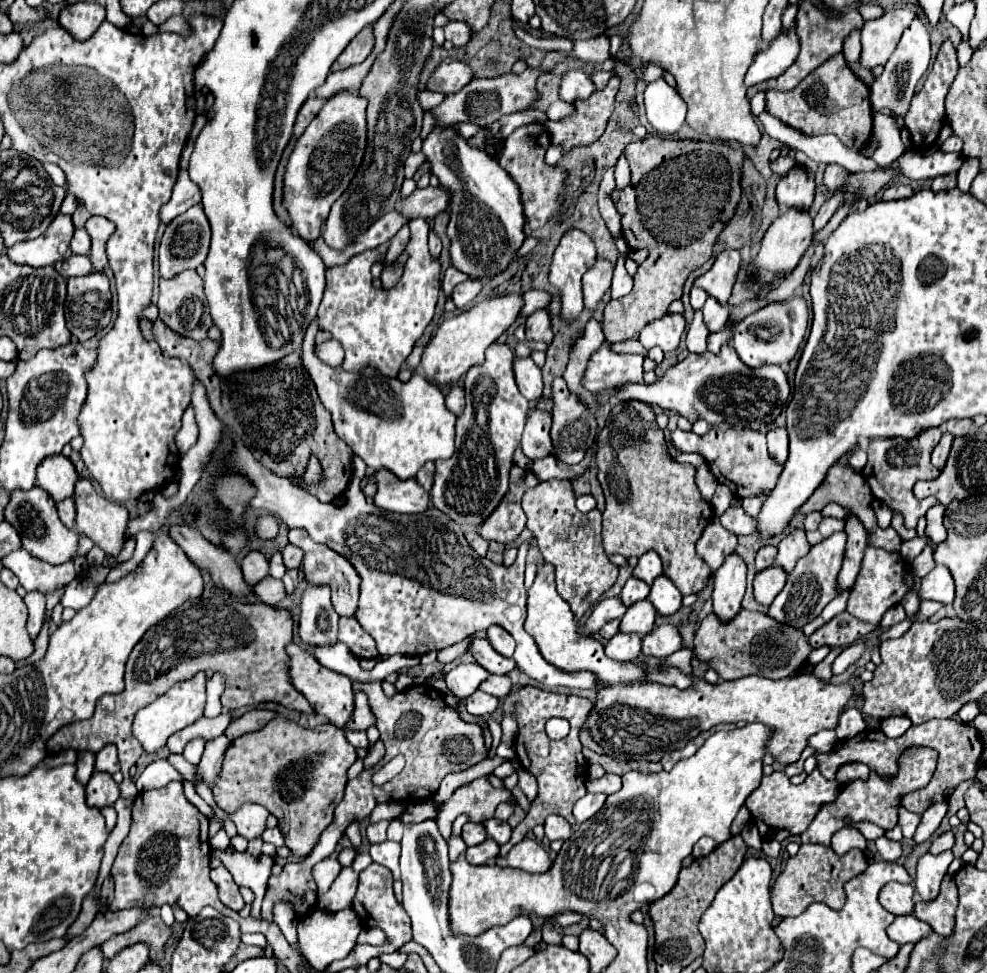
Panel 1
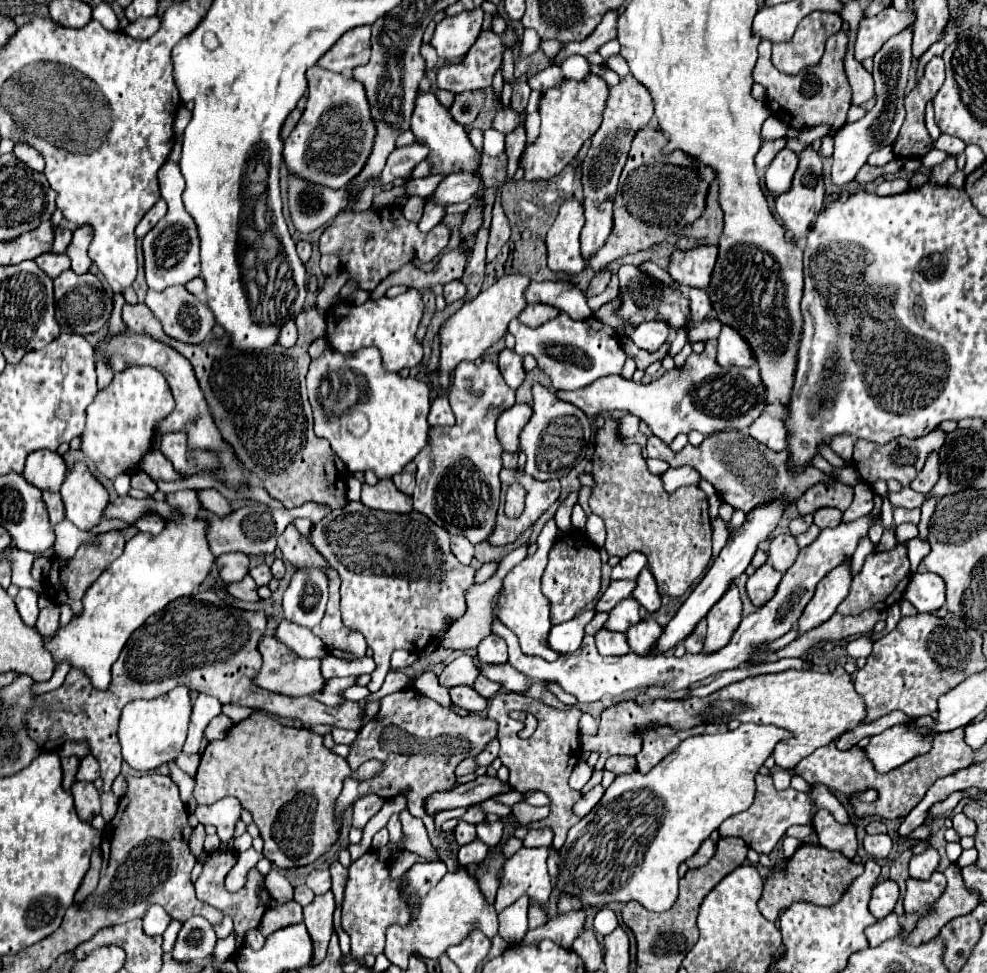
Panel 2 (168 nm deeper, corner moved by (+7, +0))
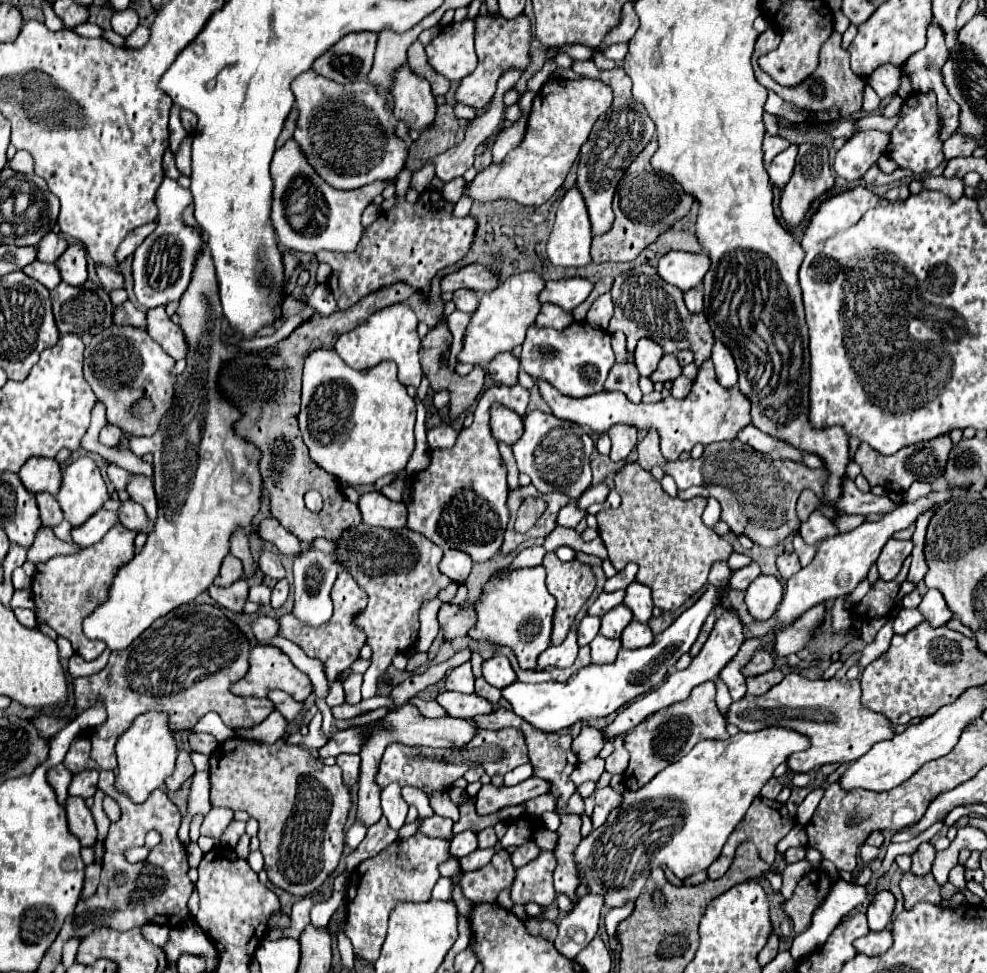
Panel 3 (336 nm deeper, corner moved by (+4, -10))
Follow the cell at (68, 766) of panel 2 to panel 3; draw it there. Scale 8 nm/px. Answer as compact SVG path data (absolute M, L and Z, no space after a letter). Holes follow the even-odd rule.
M56 765L54 769L48 771L48 783L54 787L60 805L64 805L64 801L66 801L66 797L68 797L68 785L70 785L72 777L74 777L74 775L72 775L64 765Z

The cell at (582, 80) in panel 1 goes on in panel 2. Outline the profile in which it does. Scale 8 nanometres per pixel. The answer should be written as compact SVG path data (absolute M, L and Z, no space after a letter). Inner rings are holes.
M557 65L547 67L547 69L539 71L539 73L535 73L531 79L527 79L527 85L531 89L535 89L535 91L541 91L541 93L555 87L555 85L559 85L559 83L563 83L563 73L561 73L561 69Z

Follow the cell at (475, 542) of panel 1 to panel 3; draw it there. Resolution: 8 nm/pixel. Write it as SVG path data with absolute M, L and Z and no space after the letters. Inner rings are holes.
M446 549L444 551L444 559L440 561L440 571L444 575L454 579L456 583L464 583L470 575L470 569L472 569L470 555L466 555L462 551L456 551L456 549Z

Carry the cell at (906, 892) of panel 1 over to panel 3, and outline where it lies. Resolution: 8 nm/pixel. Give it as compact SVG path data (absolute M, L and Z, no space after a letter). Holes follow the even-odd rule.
M878 891L872 895L870 905L866 909L870 931L882 931L892 921L892 911L896 907L896 897L890 891Z

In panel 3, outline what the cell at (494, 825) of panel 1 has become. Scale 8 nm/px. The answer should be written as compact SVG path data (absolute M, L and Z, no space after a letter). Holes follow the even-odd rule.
M488 827L488 829L484 829L484 831L478 833L478 847L480 849L496 847L496 843L498 843L498 837L496 837L496 833L494 833L492 827Z

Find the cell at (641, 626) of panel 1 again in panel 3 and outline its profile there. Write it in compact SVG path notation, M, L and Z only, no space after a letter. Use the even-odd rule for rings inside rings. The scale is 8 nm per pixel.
M614 607L612 611L608 611L604 617L602 617L602 627L600 627L600 633L606 635L606 637L620 637L622 631L626 629L626 625L634 619L634 615L630 615L628 607Z

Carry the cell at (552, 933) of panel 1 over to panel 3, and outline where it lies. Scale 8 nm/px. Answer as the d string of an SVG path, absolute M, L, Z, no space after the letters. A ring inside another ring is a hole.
M544 851L528 865L518 867L510 893L514 905L526 905L534 901L542 907L548 907L556 899L556 891L552 887L554 867L556 859L550 851Z

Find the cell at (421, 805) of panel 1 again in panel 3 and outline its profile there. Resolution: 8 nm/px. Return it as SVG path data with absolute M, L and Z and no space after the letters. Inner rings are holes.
M530 777L514 787L494 787L494 785L482 785L476 797L476 809L480 815L490 815L502 807L522 805L528 799L534 799L538 795L544 795L550 789L550 785L544 779Z

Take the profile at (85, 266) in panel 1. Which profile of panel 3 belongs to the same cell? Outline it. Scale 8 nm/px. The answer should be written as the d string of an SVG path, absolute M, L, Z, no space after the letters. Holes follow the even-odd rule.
M34 261L34 263L30 263L30 265L24 269L24 273L26 273L28 277L32 277L32 279L40 281L40 283L42 283L42 285L46 285L48 289L58 287L58 283L62 281L58 267L56 267L56 265L52 265L52 263Z

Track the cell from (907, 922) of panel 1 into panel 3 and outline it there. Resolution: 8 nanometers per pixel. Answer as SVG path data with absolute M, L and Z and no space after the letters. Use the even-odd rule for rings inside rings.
M884 929L880 933L868 933L866 937L860 937L858 941L854 941L854 947L856 951L868 955L868 957L876 957L876 955L882 955L886 953L890 947L892 947L892 935L890 935L890 929Z

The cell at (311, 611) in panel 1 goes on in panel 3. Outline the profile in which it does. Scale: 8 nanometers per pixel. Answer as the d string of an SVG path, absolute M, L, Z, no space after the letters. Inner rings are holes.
M314 549L302 551L294 557L294 617L302 619L302 623L310 627L318 627L326 623L332 615L332 603L330 603L330 591L338 577L338 561L332 553L320 553Z

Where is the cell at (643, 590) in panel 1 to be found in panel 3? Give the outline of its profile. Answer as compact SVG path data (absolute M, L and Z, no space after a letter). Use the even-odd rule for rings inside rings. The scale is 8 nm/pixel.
M624 591L602 593L602 595L592 603L592 607L588 609L588 615L598 615L598 617L602 617L606 611L610 611L610 609L618 607L618 605L622 603L622 597L624 597L624 595L626 595Z

